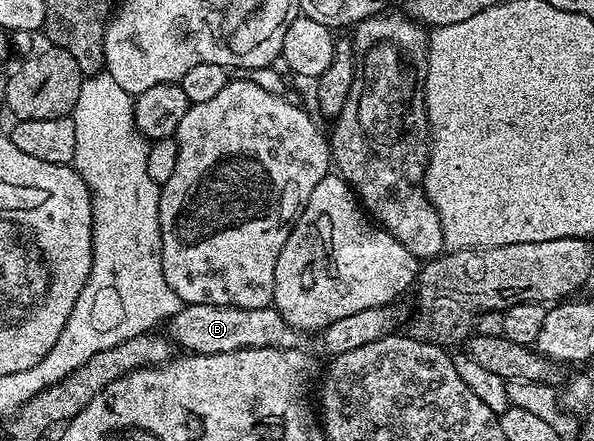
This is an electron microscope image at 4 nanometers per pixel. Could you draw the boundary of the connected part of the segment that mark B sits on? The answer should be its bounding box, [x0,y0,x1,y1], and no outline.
[166,304,301,354]

